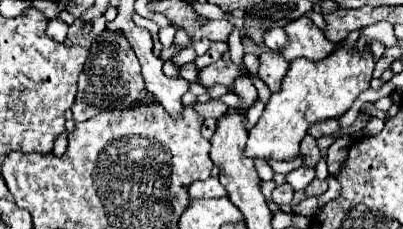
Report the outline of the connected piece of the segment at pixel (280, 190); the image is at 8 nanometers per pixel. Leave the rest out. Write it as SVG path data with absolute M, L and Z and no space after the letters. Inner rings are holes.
M285 183L285 185L275 187L275 191L273 191L273 201L275 201L277 205L281 205L281 203L291 203L291 201L293 201L293 189L291 189L291 185Z

